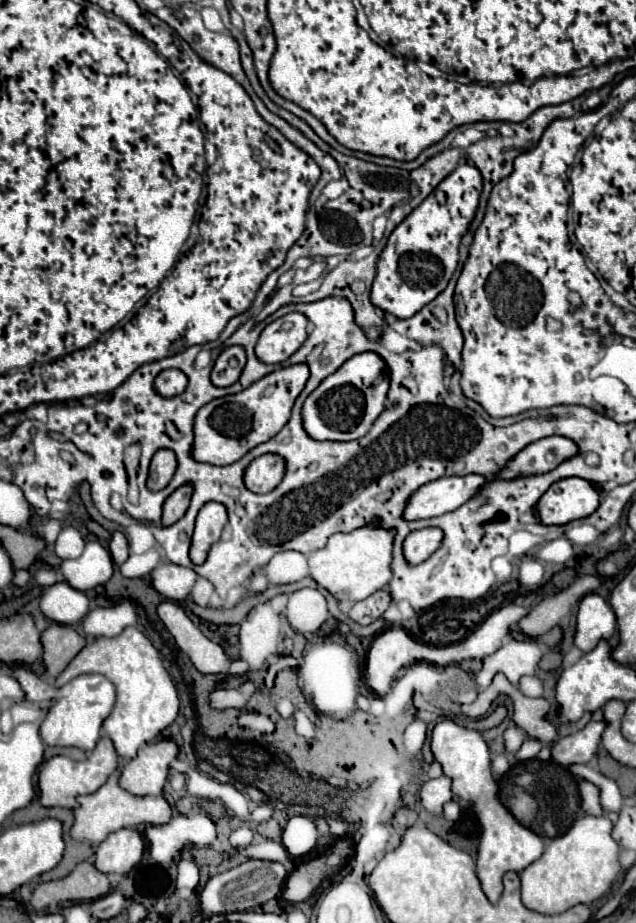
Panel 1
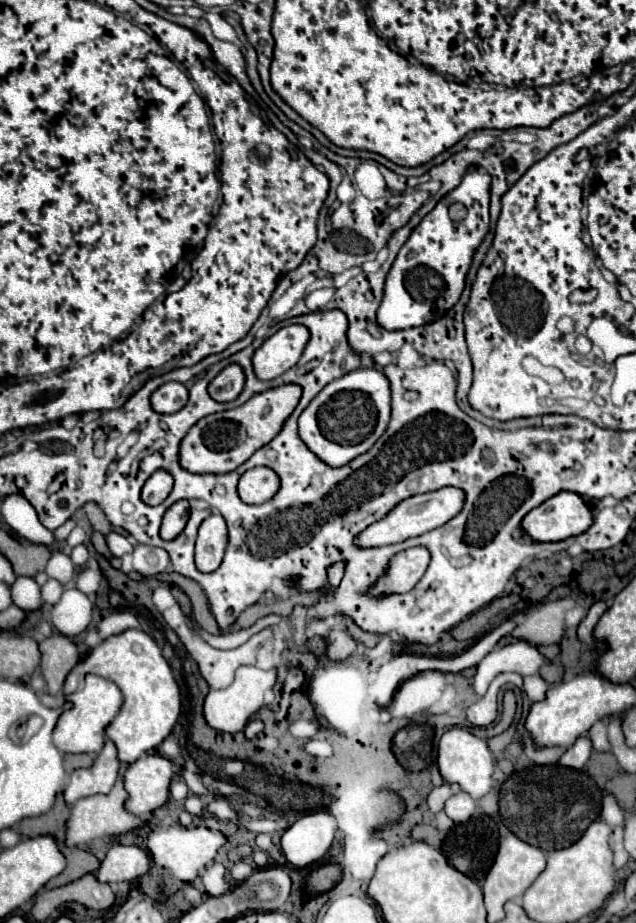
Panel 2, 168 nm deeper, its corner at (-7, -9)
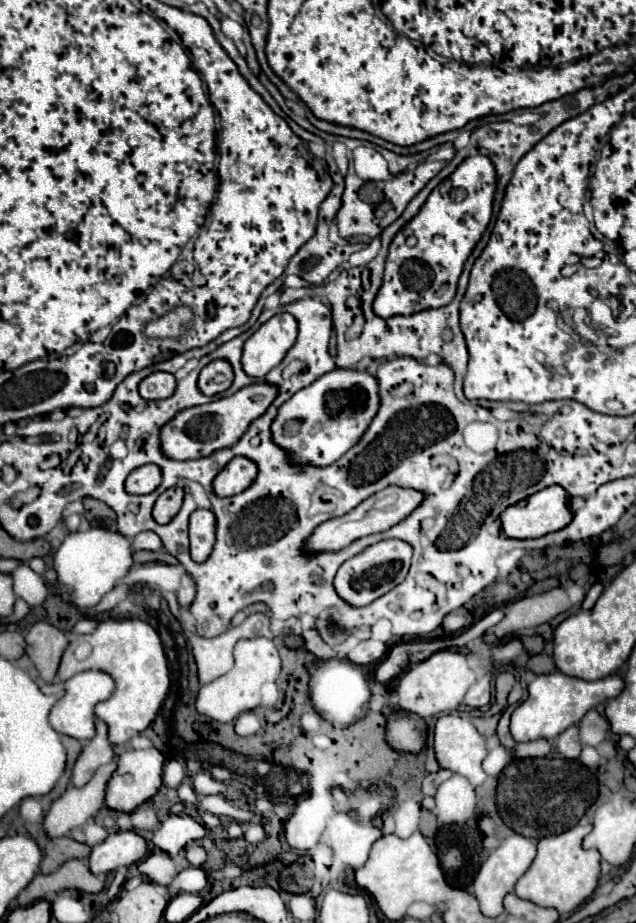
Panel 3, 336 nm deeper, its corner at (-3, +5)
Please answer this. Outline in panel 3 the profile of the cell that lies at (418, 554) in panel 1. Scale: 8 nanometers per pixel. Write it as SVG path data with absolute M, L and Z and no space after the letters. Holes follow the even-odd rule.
M382 540L376 544L376 548L366 548L358 556L346 560L336 578L334 578L334 588L336 592L352 606L366 606L380 598L382 594L390 592L396 584L400 584L410 568L412 560L412 546L404 540Z

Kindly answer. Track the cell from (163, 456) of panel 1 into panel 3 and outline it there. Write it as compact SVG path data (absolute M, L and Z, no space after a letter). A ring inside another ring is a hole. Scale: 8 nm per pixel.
M144 464L130 472L125 481L125 490L130 494L150 494L160 486L160 480L160 468L156 464Z

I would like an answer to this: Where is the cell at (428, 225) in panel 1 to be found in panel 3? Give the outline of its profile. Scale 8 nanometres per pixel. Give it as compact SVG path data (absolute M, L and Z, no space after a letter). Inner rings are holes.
M484 154L468 156L454 170L450 182L452 188L464 188L466 198L462 202L452 202L450 196L440 194L440 190L436 188L428 196L420 212L408 222L410 230L398 232L396 238L392 240L386 258L384 282L373 302L373 311L380 318L390 318L394 314L416 314L428 308L440 308L454 298L464 262L474 250L476 242L482 238L492 218L496 170L488 156ZM408 234L414 238L412 248L404 244Z

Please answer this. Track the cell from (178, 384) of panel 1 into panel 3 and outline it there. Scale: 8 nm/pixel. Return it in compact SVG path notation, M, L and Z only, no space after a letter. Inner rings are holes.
M154 372L140 382L140 396L144 400L164 400L176 390L176 378L170 372Z

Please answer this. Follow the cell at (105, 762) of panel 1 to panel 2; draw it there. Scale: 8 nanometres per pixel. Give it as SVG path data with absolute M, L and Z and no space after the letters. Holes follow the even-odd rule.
M106 740L100 756L90 768L80 768L70 774L70 780L64 786L66 804L74 804L76 800L94 794L108 794L116 782L118 770L120 760L116 756L116 746L112 740Z

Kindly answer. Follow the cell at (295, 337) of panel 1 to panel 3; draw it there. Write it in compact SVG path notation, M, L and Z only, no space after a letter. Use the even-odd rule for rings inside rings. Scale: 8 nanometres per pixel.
M276 314L264 322L244 344L242 368L248 376L262 378L278 366L286 352L294 346L298 322L292 314Z

